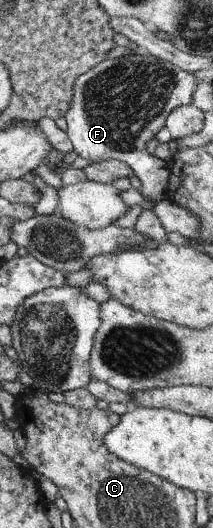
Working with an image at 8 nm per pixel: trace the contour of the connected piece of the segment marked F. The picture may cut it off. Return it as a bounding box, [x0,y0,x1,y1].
[65,52,197,201]

